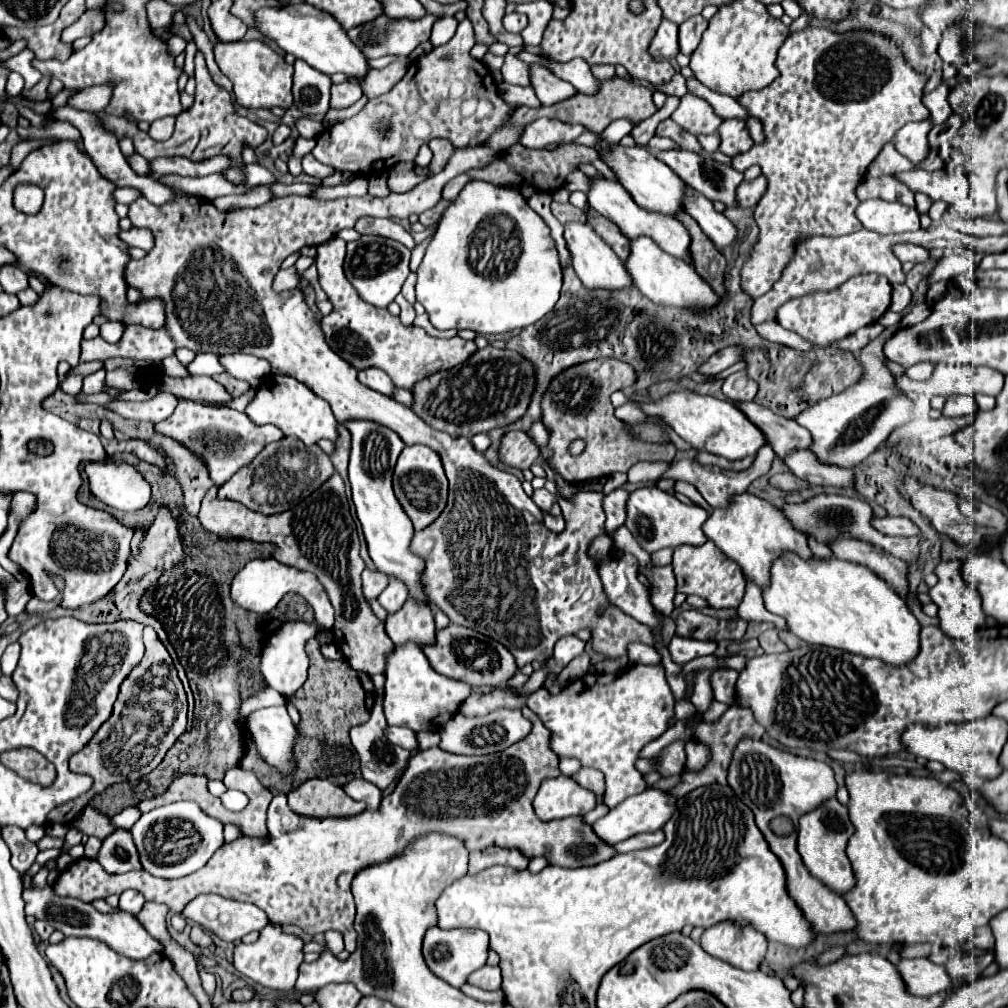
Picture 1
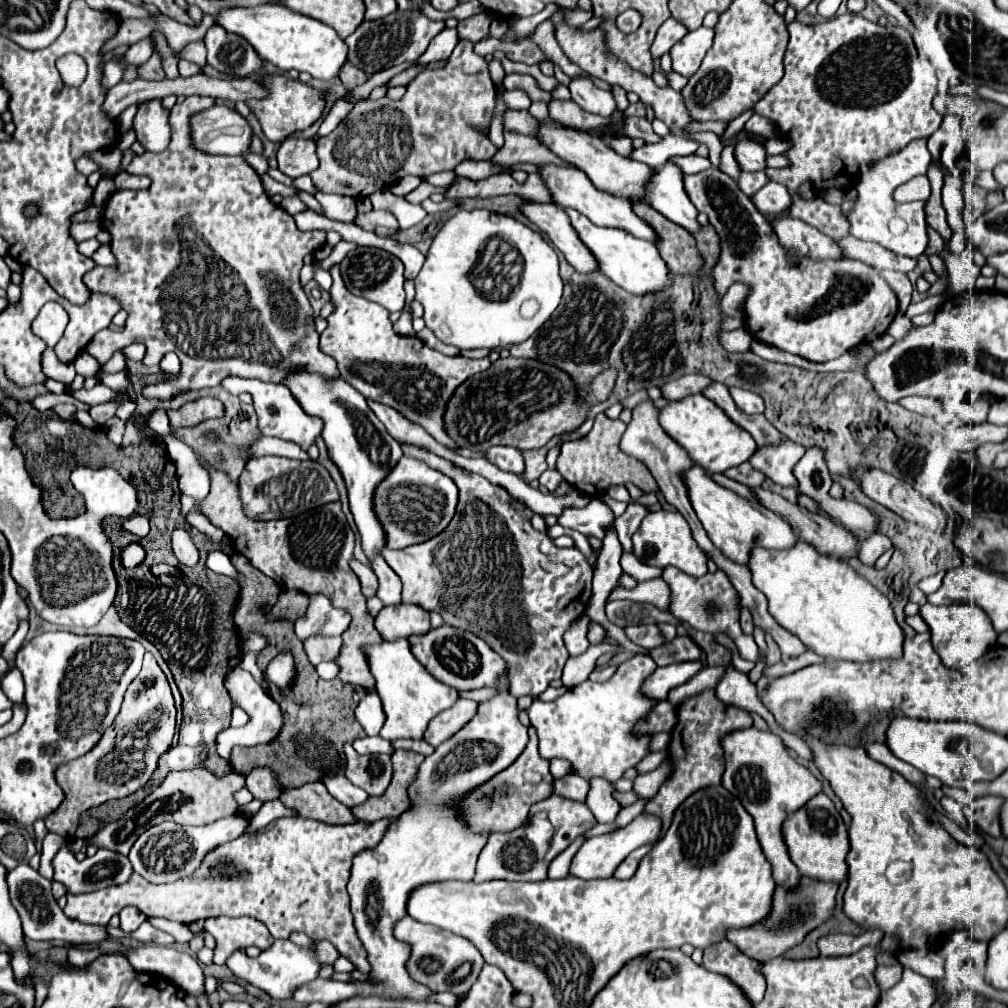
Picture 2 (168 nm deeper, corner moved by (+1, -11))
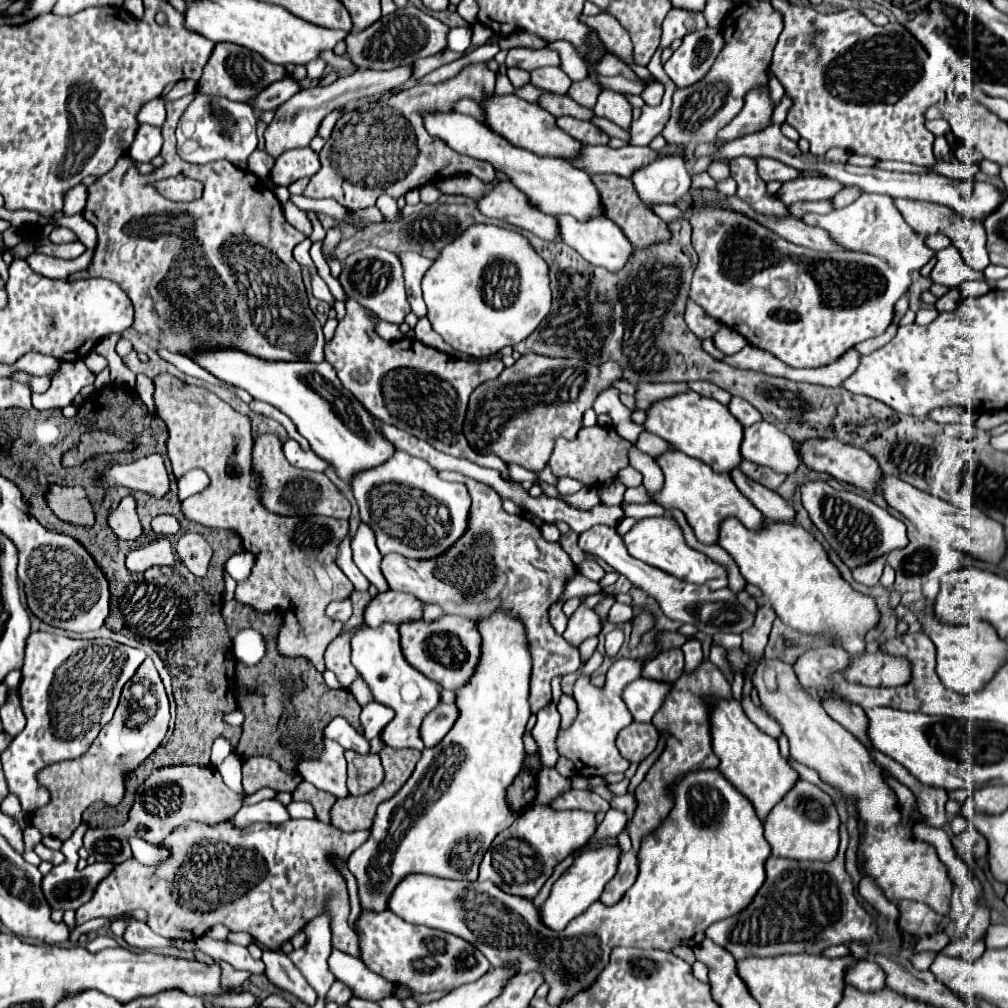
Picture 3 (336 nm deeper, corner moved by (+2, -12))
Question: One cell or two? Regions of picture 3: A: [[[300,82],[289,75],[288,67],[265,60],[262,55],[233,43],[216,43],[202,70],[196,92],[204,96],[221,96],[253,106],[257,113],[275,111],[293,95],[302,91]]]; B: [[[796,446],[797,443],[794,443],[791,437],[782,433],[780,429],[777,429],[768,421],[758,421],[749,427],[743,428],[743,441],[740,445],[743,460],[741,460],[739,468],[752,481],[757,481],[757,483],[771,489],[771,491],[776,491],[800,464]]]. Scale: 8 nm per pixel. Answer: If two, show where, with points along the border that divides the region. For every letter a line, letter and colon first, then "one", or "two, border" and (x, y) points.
A: two, border (288, 76), (275, 80), (264, 88), (252, 100), (252, 105)
B: two, border (743, 460), (750, 460), (756, 464), (768, 466), (777, 472), (783, 472), (788, 475)

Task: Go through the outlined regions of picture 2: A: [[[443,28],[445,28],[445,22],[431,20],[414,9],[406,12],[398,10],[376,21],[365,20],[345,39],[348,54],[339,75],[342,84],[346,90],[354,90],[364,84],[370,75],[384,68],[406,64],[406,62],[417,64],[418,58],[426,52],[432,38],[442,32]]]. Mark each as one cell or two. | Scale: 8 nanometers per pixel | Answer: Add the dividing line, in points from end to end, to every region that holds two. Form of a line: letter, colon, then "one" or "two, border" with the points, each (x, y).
A: two, border (347, 61), (358, 67), (369, 75)

